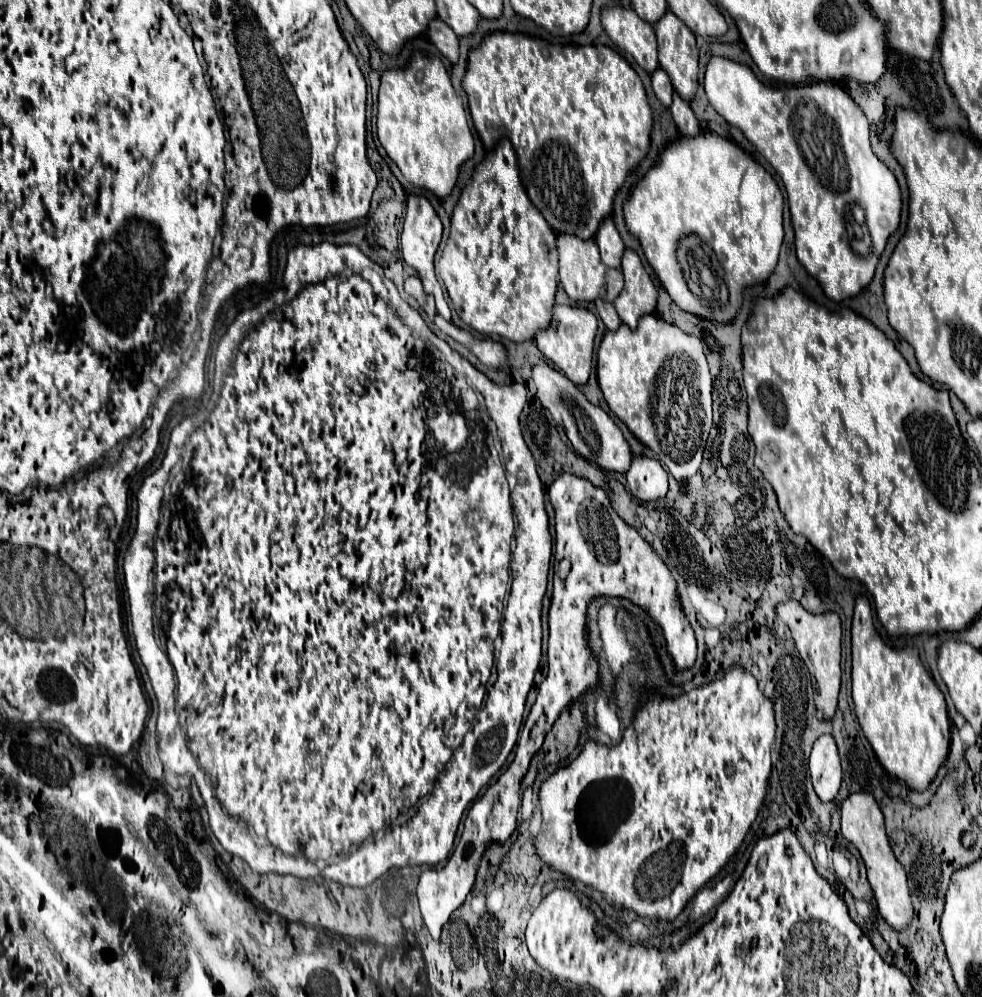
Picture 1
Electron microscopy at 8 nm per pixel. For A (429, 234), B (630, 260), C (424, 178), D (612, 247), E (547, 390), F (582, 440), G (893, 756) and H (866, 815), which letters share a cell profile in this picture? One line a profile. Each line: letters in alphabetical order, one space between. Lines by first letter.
A
B
C
D
E F
G
H

